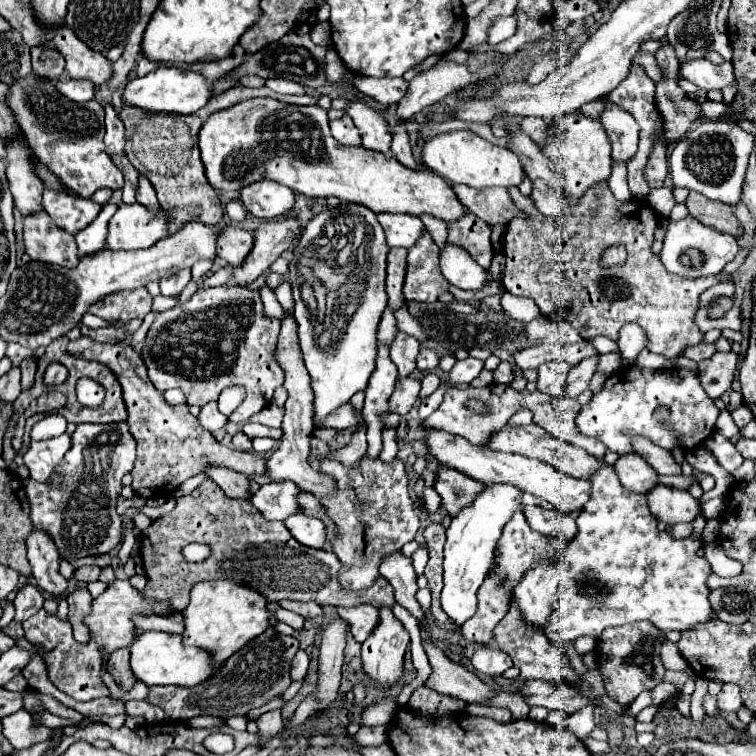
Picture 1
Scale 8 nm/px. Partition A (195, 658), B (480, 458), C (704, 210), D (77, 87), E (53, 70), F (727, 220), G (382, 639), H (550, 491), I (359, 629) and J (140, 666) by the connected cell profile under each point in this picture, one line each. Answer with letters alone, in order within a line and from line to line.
A J
B H
C F
D
E
G
I

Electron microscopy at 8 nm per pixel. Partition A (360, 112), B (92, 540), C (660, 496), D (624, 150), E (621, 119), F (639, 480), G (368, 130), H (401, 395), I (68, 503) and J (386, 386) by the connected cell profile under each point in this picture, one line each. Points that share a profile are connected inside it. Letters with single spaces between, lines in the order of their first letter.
A G
B I
C
D E
F
H
J

